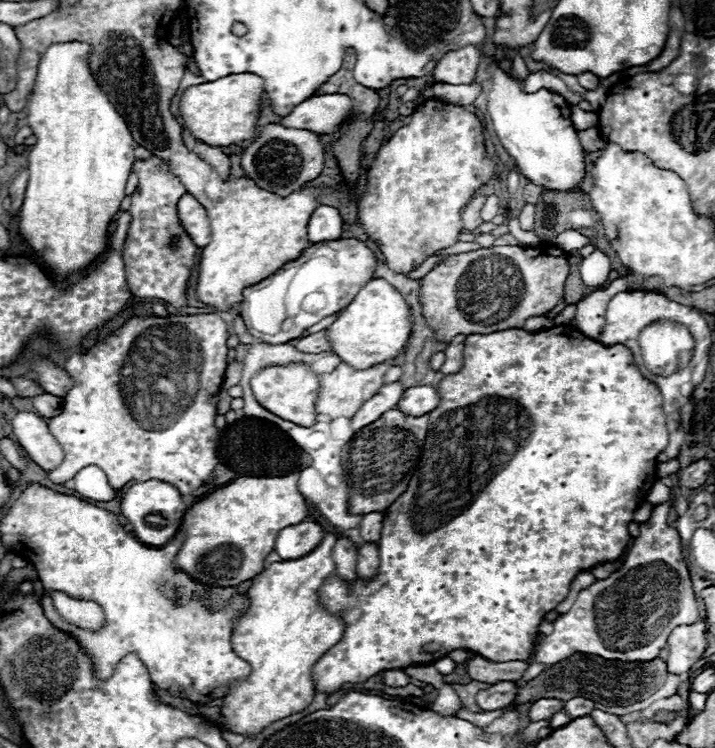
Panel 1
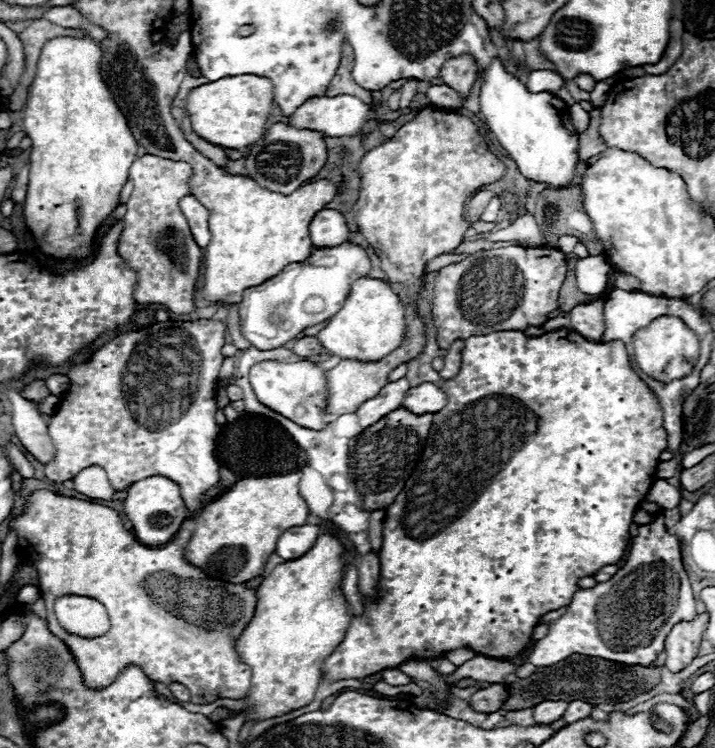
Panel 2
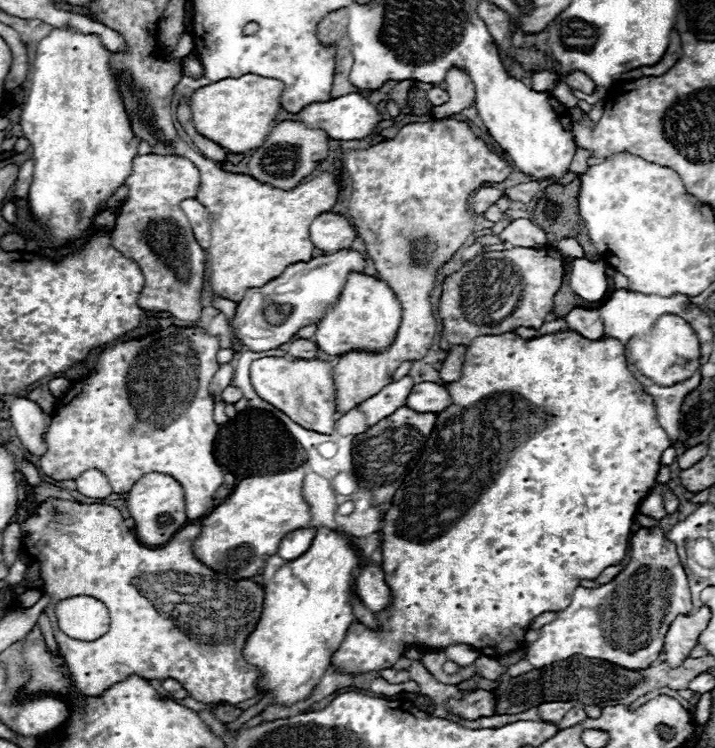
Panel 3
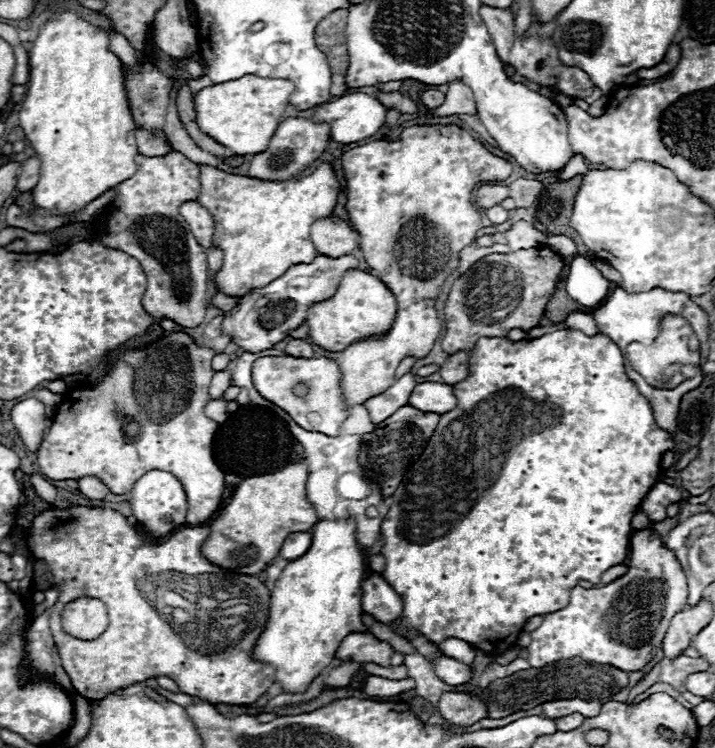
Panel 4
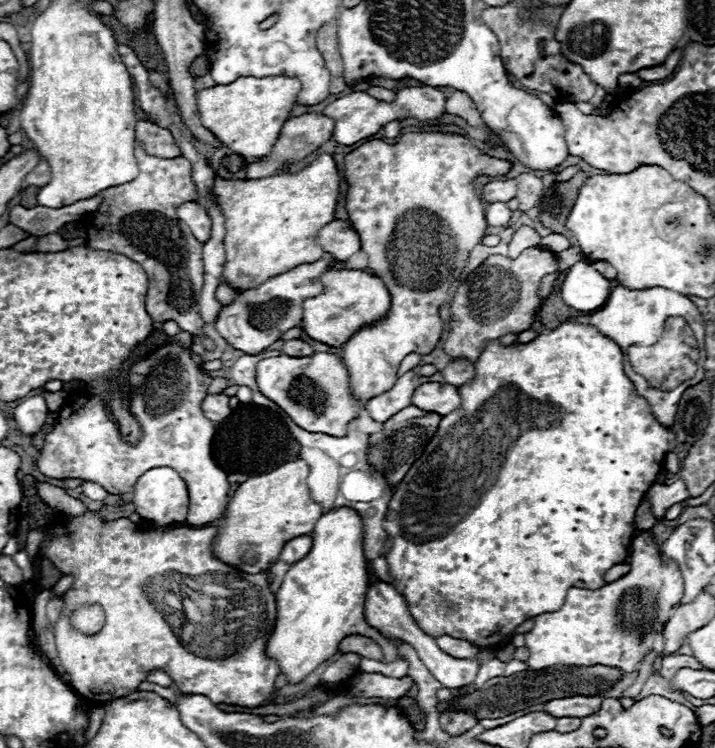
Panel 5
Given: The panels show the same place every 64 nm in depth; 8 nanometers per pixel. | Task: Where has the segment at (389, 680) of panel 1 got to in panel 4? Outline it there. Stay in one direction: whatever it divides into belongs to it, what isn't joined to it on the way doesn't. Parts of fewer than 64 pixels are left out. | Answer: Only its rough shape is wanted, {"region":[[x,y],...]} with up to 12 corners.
{"region":[[366,664],[368,674],[388,680],[408,678],[406,666]]}

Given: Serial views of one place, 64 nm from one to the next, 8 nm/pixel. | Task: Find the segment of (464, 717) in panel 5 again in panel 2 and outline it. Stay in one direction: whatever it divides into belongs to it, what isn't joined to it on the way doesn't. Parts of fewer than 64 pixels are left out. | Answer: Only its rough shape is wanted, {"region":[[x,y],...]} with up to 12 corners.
{"region":[[504,684],[472,694],[474,712],[492,714],[508,698]]}

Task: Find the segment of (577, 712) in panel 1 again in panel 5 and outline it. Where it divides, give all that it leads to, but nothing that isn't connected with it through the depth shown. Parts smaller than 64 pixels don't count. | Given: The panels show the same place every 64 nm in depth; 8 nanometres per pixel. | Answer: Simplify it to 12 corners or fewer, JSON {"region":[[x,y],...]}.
{"region":[[558,718],[554,730],[572,732],[580,718]]}

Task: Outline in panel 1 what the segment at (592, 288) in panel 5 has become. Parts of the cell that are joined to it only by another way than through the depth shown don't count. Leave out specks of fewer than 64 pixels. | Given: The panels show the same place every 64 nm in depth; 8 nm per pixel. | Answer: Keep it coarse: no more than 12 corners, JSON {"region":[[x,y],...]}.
{"region":[[594,250],[580,264],[590,288],[600,288],[612,270],[610,258]]}

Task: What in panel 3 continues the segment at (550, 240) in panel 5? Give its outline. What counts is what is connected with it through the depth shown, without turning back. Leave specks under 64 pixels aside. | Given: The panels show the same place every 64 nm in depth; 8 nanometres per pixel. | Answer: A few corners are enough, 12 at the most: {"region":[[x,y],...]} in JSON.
{"region":[[560,240],[552,244],[564,258],[582,258],[578,240]]}

